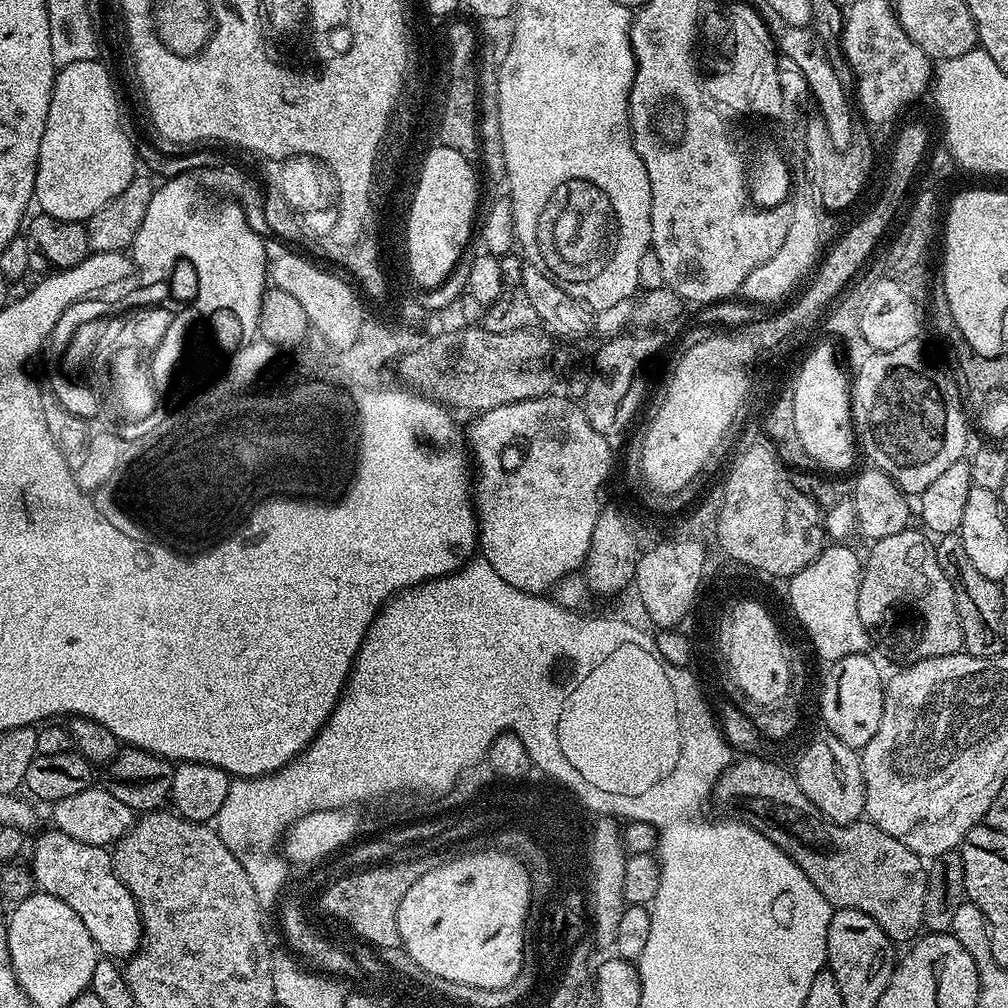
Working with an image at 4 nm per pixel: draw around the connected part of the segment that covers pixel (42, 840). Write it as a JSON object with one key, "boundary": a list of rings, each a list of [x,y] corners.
{"boundary":[[[49,830],[37,838],[32,848],[30,867],[35,887],[66,902],[66,906],[82,918],[86,930],[90,930],[90,938],[94,938],[97,949],[105,957],[136,955],[142,939],[140,911],[130,890],[126,890],[124,883],[117,878],[107,847],[78,842],[70,838],[70,834]]]}

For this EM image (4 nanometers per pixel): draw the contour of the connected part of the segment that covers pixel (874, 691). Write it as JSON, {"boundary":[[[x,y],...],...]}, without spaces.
{"boundary":[[[859,652],[850,654],[848,660],[839,663],[828,680],[828,689],[824,695],[824,710],[829,724],[847,741],[846,746],[862,750],[870,738],[874,738],[874,730],[878,730],[878,722],[882,722],[882,706],[884,705],[885,677],[880,677],[880,668],[871,660],[871,655]]]}

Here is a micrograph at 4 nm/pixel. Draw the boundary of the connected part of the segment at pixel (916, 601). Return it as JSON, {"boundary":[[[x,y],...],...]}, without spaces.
{"boundary":[[[909,526],[904,531],[898,534],[890,534],[890,538],[882,538],[875,541],[871,545],[872,548],[868,552],[868,561],[863,561],[862,571],[860,574],[860,589],[858,590],[858,618],[862,618],[862,626],[868,631],[869,637],[880,648],[892,647],[892,656],[899,662],[904,664],[912,664],[915,660],[925,660],[926,658],[938,658],[939,656],[949,656],[955,652],[961,651],[964,645],[964,628],[960,625],[960,608],[956,605],[956,596],[958,597],[958,588],[954,583],[953,577],[949,575],[945,567],[940,564],[940,552],[935,548],[930,541],[929,537],[923,531],[915,532],[915,527]]]}

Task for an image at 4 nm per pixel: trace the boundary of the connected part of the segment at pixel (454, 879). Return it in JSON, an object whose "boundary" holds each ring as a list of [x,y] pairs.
{"boundary":[[[464,854],[458,855],[457,860],[448,860],[445,864],[437,863],[428,874],[425,874],[406,891],[406,896],[397,906],[396,924],[403,951],[422,971],[446,979],[450,982],[469,984],[472,987],[495,989],[510,987],[518,979],[519,974],[515,969],[518,964],[516,957],[520,952],[520,919],[526,911],[524,901],[528,897],[528,880],[526,878],[526,864],[523,859],[511,859],[509,856],[472,856],[469,860]]]}

